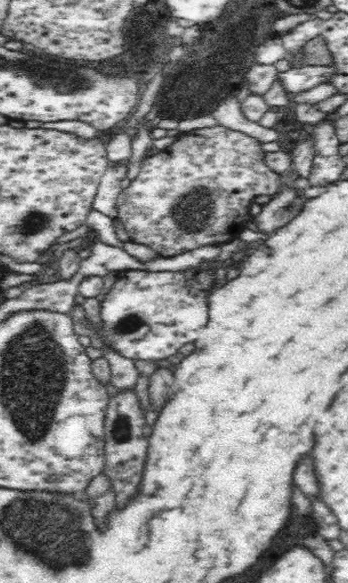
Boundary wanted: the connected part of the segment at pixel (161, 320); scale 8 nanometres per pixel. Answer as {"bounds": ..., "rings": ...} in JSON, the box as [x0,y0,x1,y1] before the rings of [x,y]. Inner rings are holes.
{"bounds":[100,239,244,360],"rings":[[[240,239],[231,240],[218,244],[218,254],[212,260],[198,262],[198,266],[190,266],[178,272],[130,270],[127,274],[119,275],[113,286],[106,291],[105,299],[100,302],[100,316],[104,321],[102,330],[106,335],[104,341],[129,359],[136,357],[142,360],[166,359],[175,354],[184,342],[192,342],[192,326],[178,318],[178,304],[184,300],[184,306],[194,304],[198,310],[204,306],[204,298],[216,284],[214,264],[232,258],[238,248],[244,248],[243,244],[238,244]]]}

